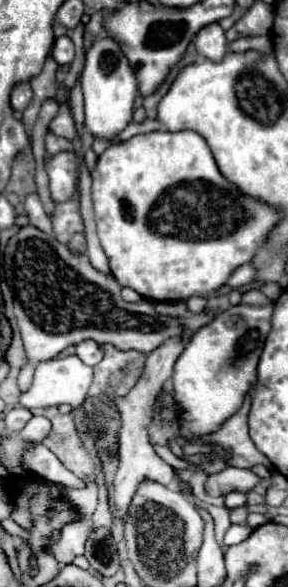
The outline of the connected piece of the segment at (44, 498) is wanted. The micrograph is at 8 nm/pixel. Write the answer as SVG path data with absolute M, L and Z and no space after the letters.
M42 483L38 493L34 493L30 499L28 499L28 505L30 505L30 515L32 515L32 525L26 529L28 531L28 547L32 549L32 557L38 557L42 551L50 553L50 547L56 545L60 541L60 531L64 525L68 523L74 523L74 521L80 521L80 515L76 511L76 507L72 503L68 503L64 497L62 497L62 485L48 485L48 483Z

